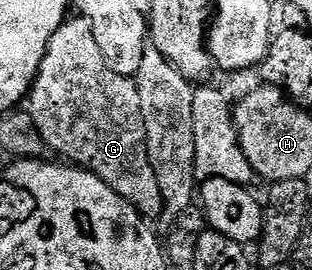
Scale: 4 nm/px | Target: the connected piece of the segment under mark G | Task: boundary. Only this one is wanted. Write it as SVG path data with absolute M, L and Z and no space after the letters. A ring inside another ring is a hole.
M67 19L56 34L52 34L38 67L38 76L28 93L28 111L36 130L40 130L40 138L44 138L51 153L59 152L63 161L100 177L112 191L126 200L139 217L161 215L162 196L158 188L151 186L150 159L146 157L144 147L146 131L140 114L138 85L131 77L108 70L86 20Z

